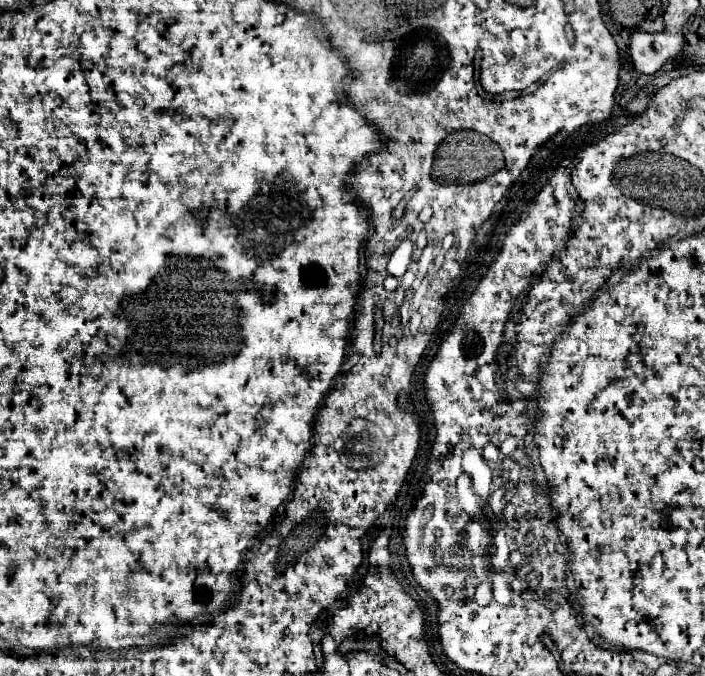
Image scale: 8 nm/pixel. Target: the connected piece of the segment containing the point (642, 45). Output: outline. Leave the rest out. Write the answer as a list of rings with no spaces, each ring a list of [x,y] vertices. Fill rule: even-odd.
[[[665,24],[663,32],[633,32],[631,34],[631,58],[635,70],[643,74],[655,74],[665,62],[677,58],[685,48],[685,36],[681,28]]]

